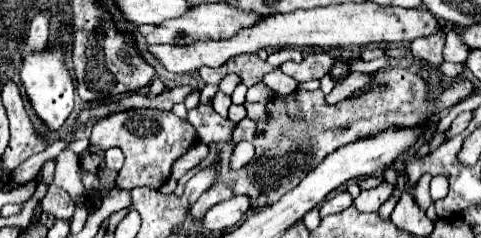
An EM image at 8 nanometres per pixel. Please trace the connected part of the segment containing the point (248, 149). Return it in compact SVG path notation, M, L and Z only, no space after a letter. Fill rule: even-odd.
M242 142L242 144L236 144L234 146L234 152L230 156L230 166L232 170L238 170L238 168L244 168L246 164L250 164L254 156L254 146L250 142Z

